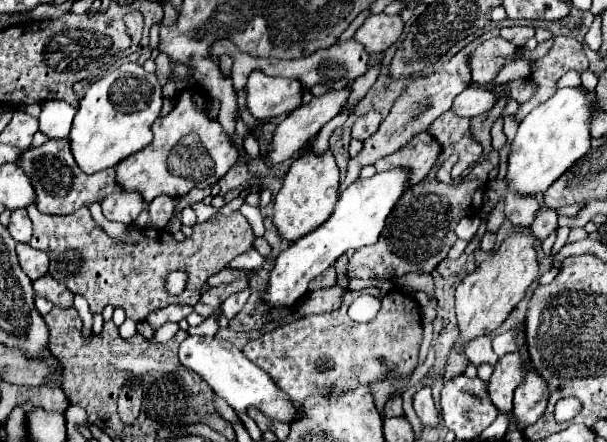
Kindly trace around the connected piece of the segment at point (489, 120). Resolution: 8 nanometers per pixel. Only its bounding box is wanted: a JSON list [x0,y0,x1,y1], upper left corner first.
[471,95,507,157]

